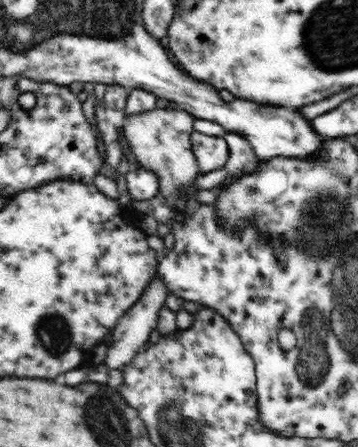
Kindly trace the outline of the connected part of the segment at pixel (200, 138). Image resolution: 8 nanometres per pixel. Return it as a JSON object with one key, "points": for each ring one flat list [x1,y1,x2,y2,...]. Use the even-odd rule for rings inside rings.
{"points":[[197,131,191,134,193,153,200,166,200,175,224,168,228,161,228,145,224,137,208,136]]}

